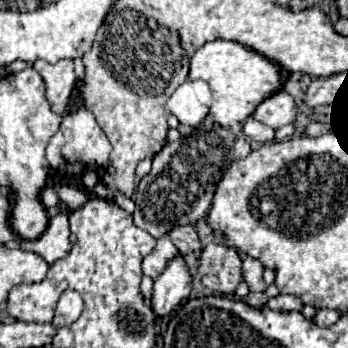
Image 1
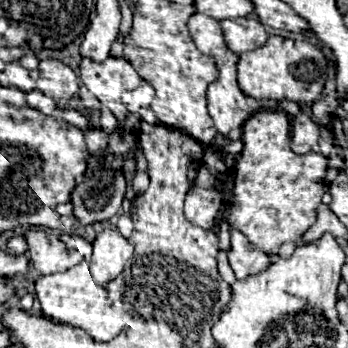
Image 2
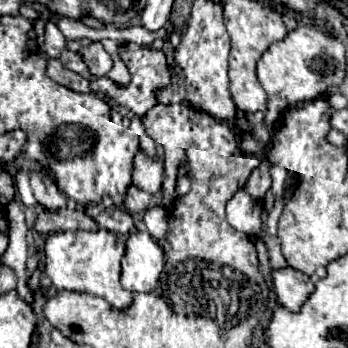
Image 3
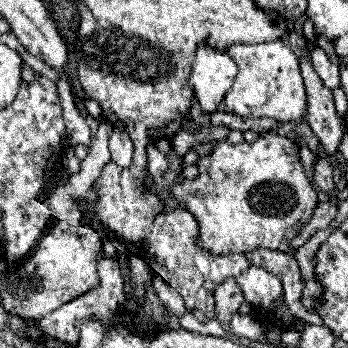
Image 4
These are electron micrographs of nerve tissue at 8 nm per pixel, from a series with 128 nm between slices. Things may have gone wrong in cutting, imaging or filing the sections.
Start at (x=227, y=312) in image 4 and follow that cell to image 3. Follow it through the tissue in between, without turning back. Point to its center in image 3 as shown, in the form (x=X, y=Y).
(x=93, y=54)

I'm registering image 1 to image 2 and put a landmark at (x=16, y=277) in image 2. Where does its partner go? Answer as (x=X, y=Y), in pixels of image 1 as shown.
(x=316, y=99)

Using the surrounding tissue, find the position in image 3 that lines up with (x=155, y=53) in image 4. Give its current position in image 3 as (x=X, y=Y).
(x=193, y=293)

